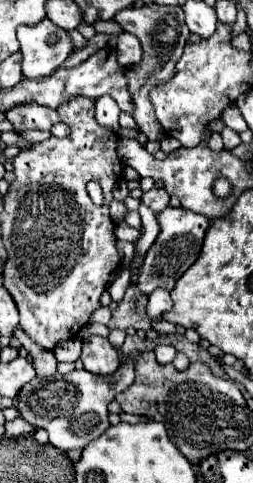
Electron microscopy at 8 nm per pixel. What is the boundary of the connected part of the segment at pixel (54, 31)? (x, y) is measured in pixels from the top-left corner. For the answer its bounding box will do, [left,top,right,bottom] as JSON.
[18,17,74,79]

